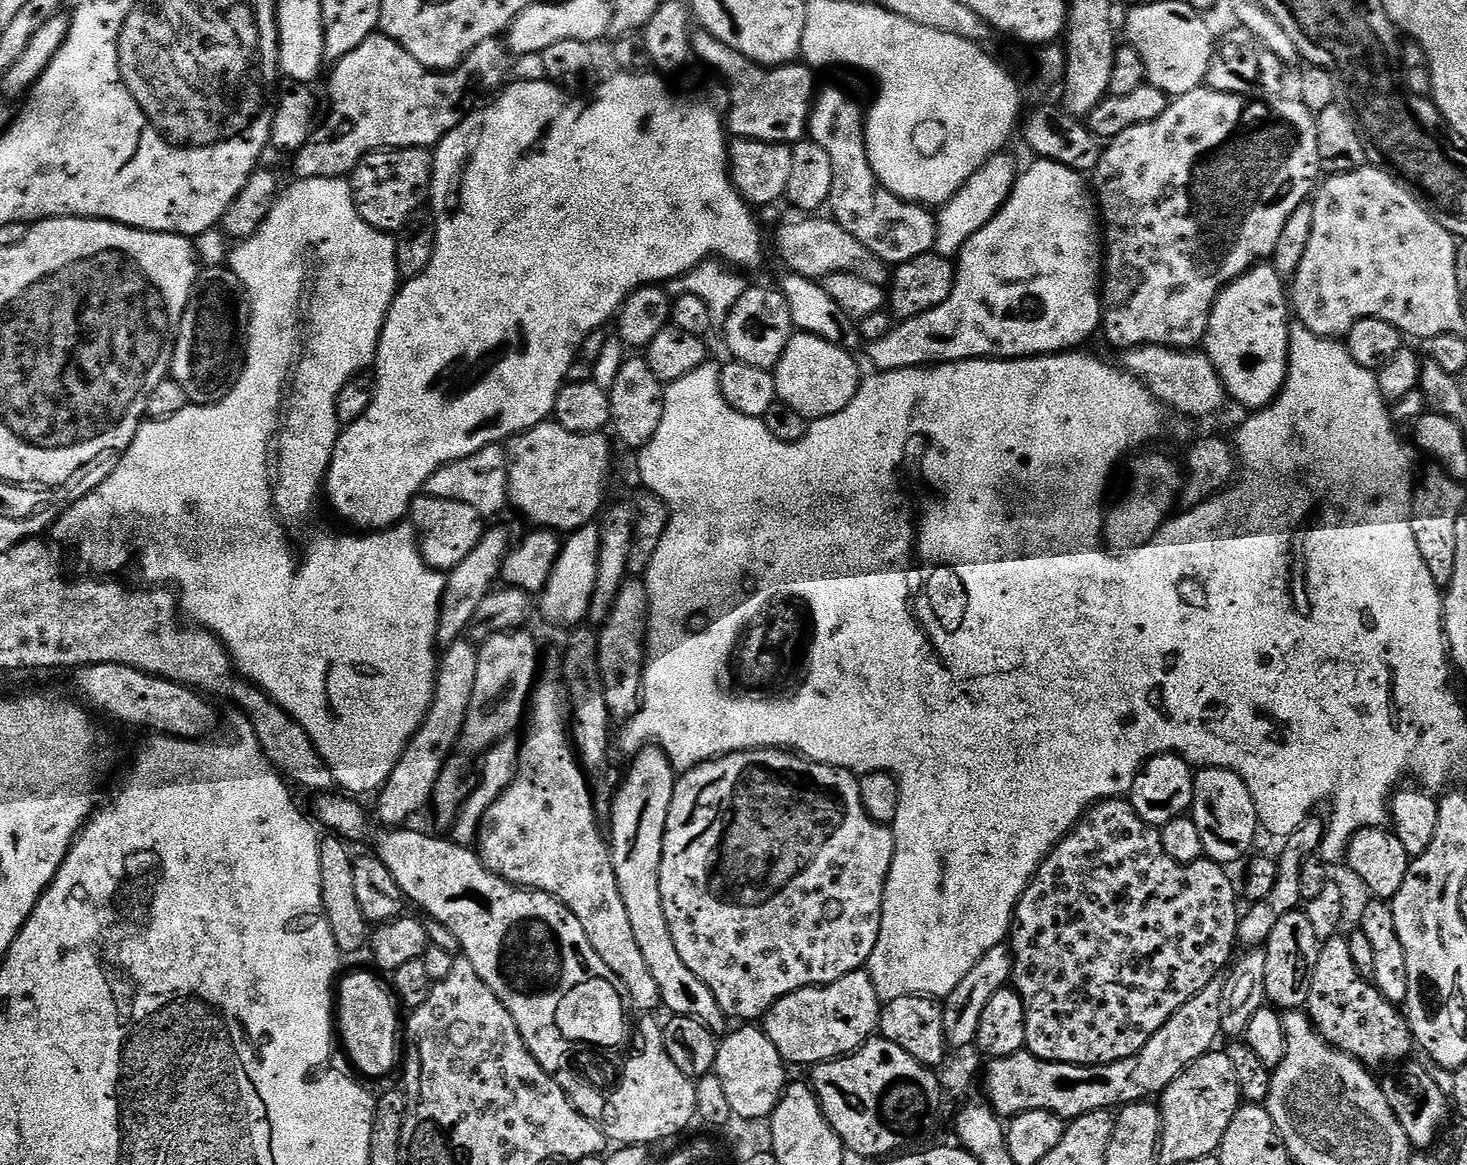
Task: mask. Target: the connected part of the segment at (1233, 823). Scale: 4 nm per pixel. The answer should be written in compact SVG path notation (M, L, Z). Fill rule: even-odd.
M1201 767L1195 777L1190 815L1194 826L1198 826L1204 856L1215 864L1233 866L1232 864L1238 863L1240 859L1243 861L1253 851L1251 848L1256 840L1256 828L1258 832L1254 798L1250 790L1246 790L1244 779L1230 768Z

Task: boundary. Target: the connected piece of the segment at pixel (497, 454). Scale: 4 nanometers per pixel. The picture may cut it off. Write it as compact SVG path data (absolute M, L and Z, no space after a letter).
M503 443L487 444L482 450L470 454L466 458L458 458L454 462L444 464L438 470L434 470L434 474L430 474L430 478L424 483L423 491L434 498L462 502L464 505L478 510L478 514L482 518L498 515L508 504L508 454L505 445Z

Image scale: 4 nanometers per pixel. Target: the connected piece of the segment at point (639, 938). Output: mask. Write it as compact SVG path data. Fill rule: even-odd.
M649 746L631 757L632 769L628 777L623 777L610 804L612 816L612 836L610 832L610 851L612 865L618 882L618 890L622 894L622 902L626 902L626 915L630 917L630 927L634 929L634 939L638 942L638 950L642 950L642 958L646 958L646 966L650 974L654 974L654 982L658 982L658 990L663 1007L673 1016L689 1016L700 1020L710 1031L720 1034L725 1031L726 1017L718 1006L714 994L710 994L710 986L699 980L682 958L678 958L678 950L674 947L674 938L670 938L670 926L666 922L666 910L662 910L662 890L660 889L660 863L662 862L662 842L666 834L666 818L670 814L670 802L674 798L674 786L678 773L673 768L670 758L661 748Z

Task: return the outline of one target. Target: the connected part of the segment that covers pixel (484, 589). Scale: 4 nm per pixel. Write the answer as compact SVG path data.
M489 527L478 542L478 546L474 546L474 550L466 554L465 560L458 562L458 566L454 566L451 572L447 573L436 631L436 642L441 649L449 648L452 643L467 633L472 625L474 610L478 610L478 602L482 602L482 598L486 598L497 587L509 551L507 530Z

